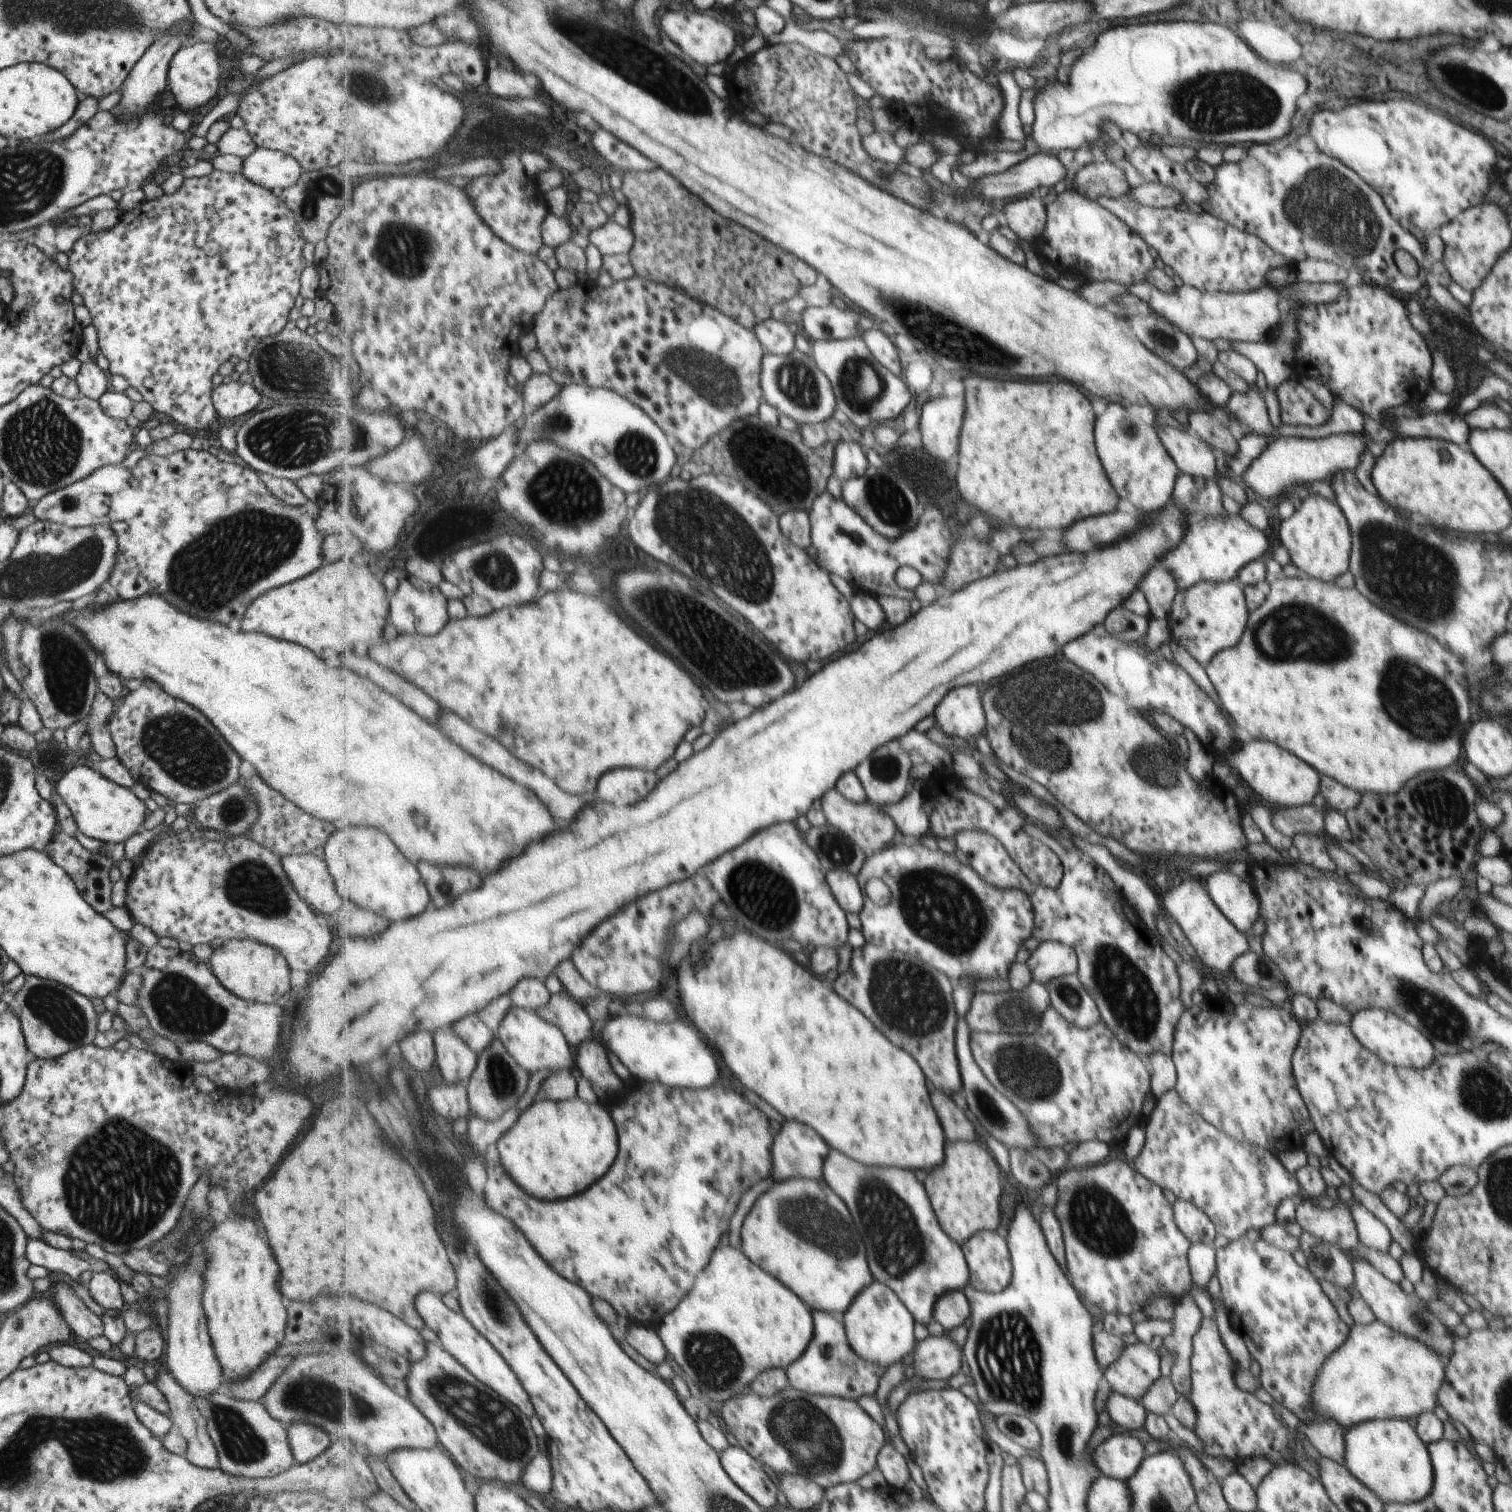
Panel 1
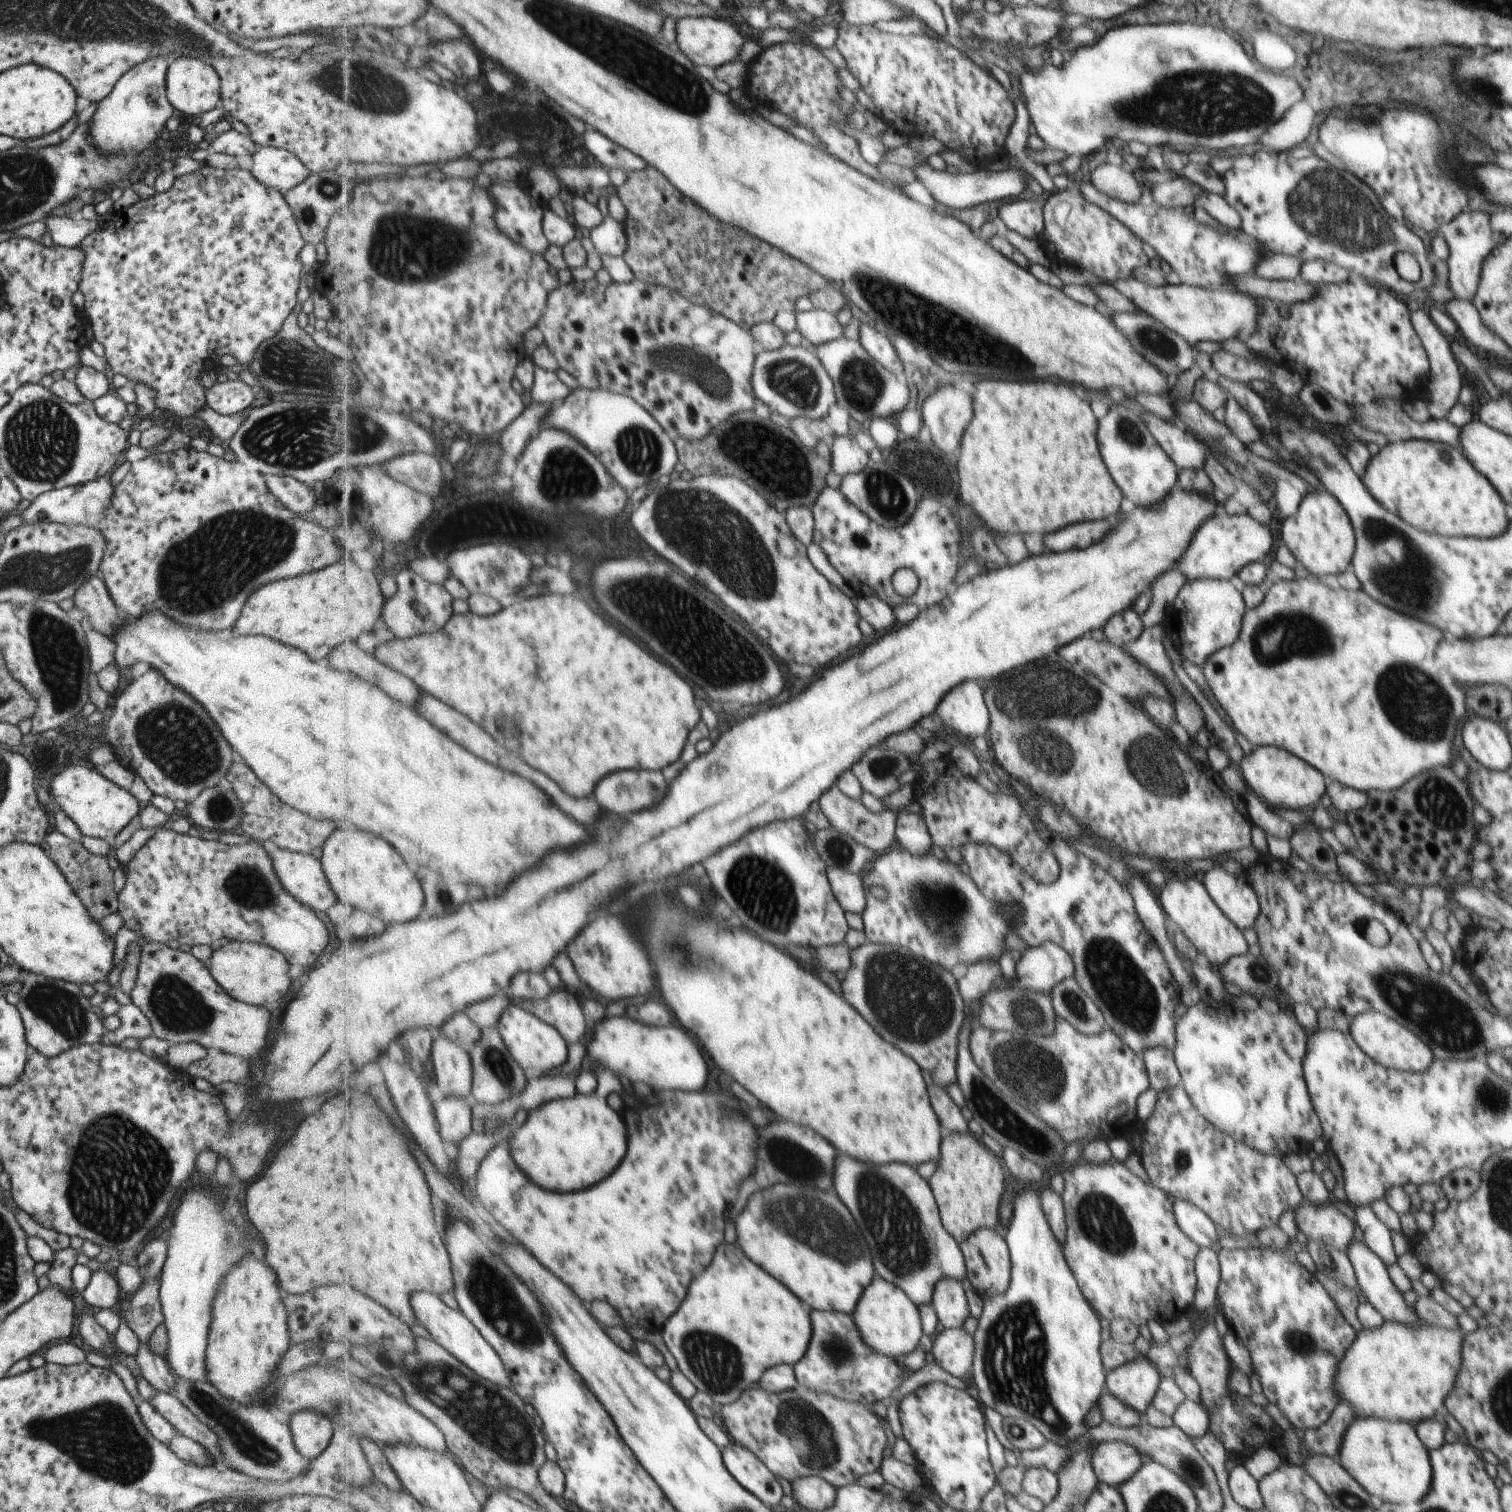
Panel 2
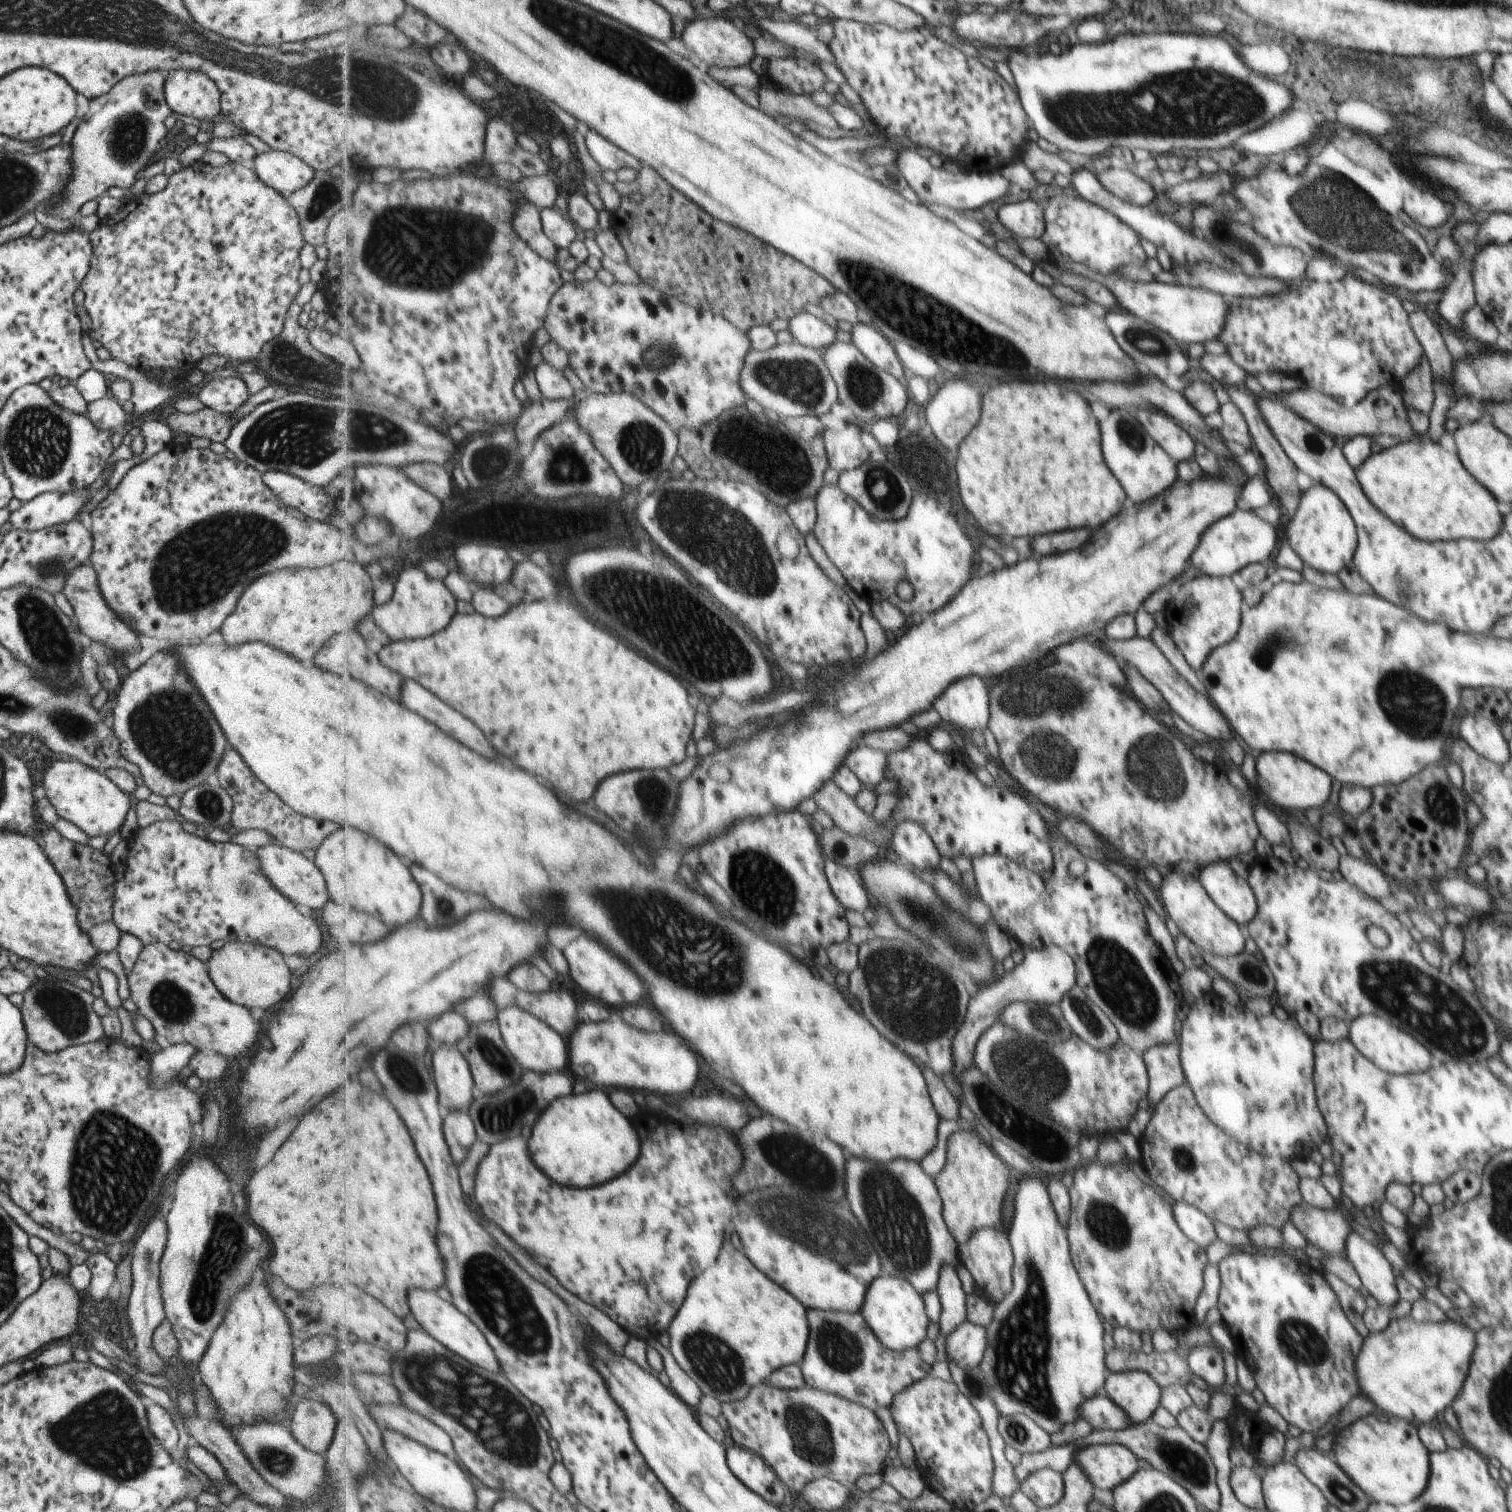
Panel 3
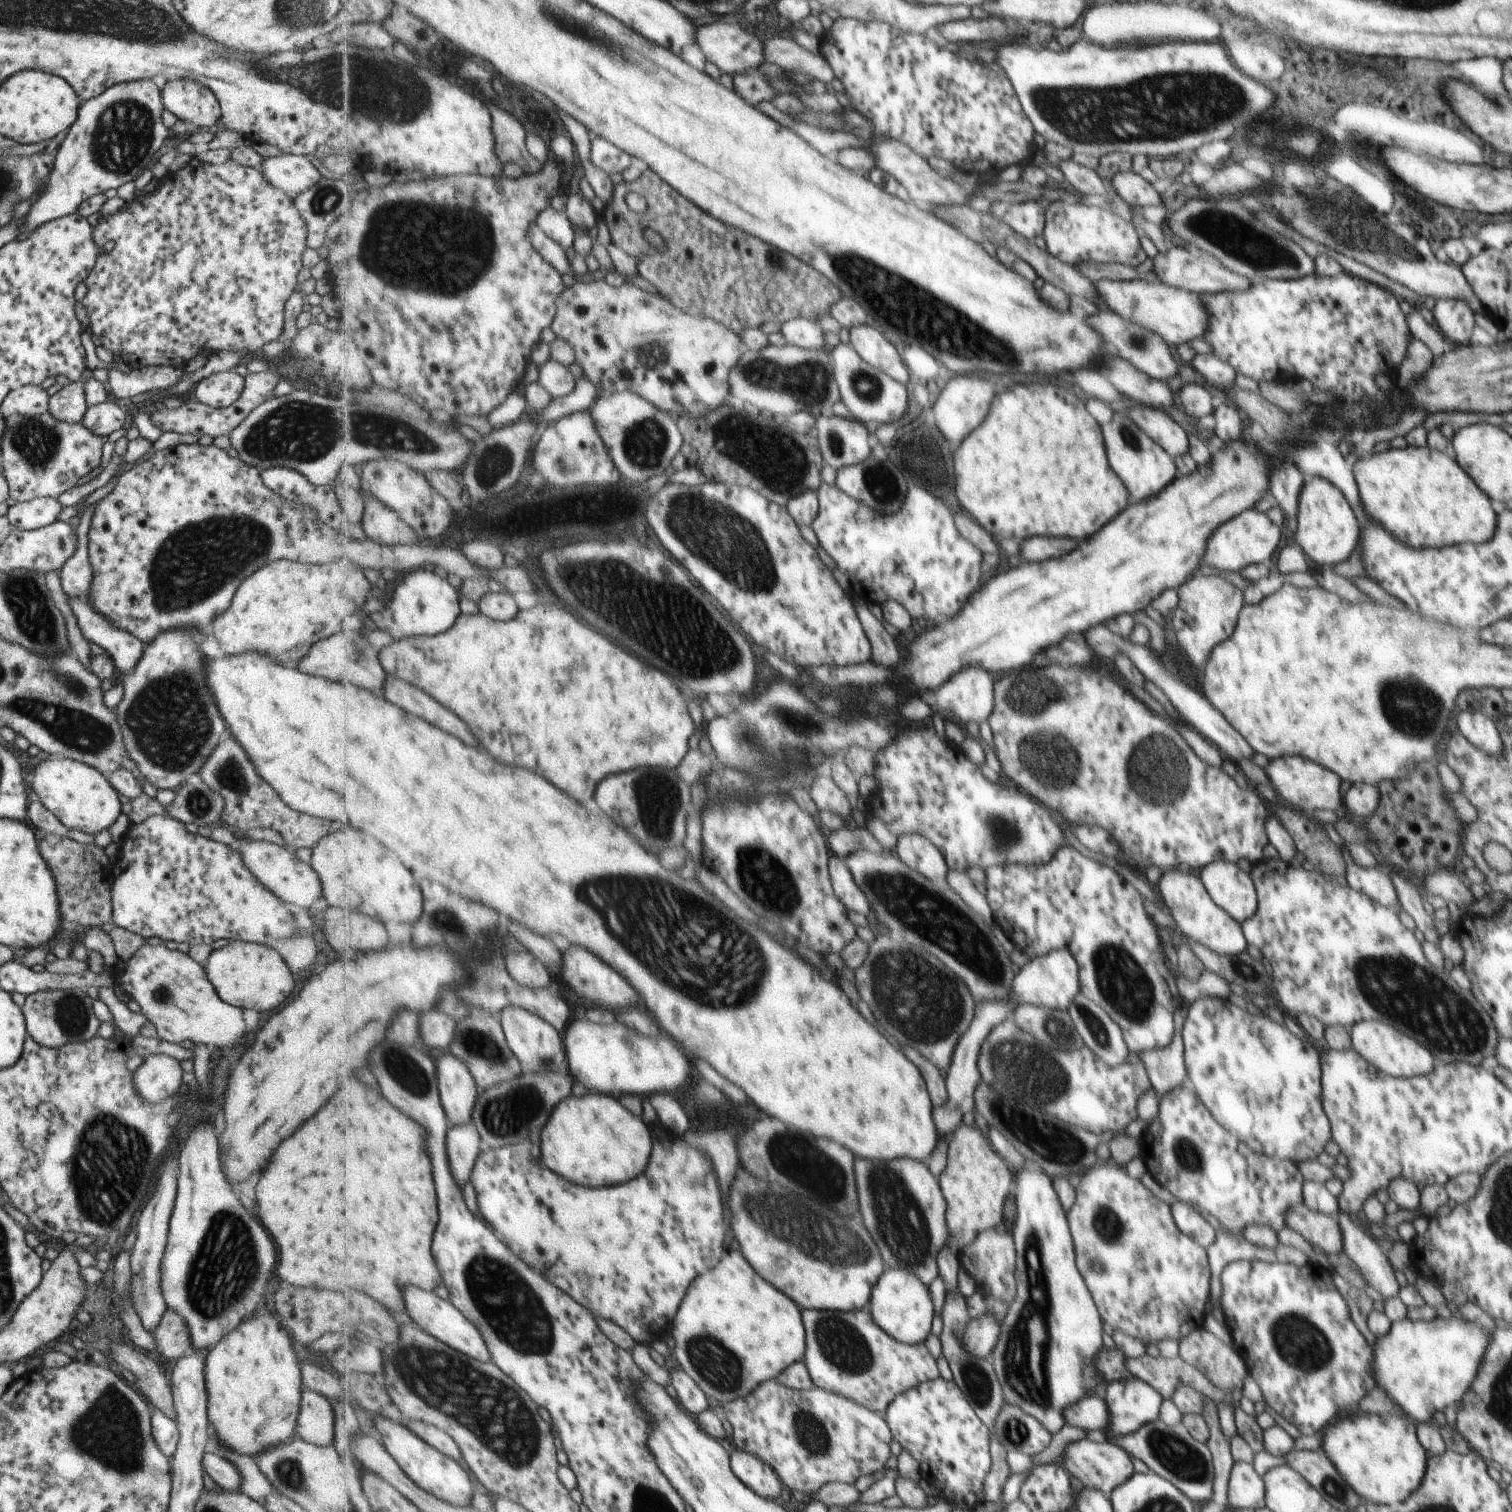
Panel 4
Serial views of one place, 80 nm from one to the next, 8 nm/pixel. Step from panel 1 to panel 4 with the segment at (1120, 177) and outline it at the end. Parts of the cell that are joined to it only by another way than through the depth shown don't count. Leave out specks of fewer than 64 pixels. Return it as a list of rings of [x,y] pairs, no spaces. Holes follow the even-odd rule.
[[[1119,171],[1112,175],[1112,180],[1117,194],[1128,206],[1157,206],[1163,202],[1161,194],[1137,173]]]

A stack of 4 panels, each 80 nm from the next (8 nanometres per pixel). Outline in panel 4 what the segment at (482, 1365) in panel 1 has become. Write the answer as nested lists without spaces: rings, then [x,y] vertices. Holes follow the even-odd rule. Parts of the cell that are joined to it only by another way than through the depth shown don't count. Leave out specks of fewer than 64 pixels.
[[[412,1284],[404,1288],[404,1301],[407,1312],[425,1332],[432,1334],[441,1342],[457,1349],[459,1352],[477,1358],[482,1363],[491,1362],[492,1354],[482,1332],[450,1299],[441,1298],[436,1291],[428,1291],[416,1284]]]

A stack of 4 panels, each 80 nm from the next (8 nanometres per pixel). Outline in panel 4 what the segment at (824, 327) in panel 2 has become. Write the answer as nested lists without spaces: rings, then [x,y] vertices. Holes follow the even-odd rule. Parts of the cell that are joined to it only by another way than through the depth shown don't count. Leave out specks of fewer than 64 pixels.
[[[797,317],[782,324],[782,334],[786,342],[804,349],[827,348],[822,332],[824,331],[818,321],[806,317]]]

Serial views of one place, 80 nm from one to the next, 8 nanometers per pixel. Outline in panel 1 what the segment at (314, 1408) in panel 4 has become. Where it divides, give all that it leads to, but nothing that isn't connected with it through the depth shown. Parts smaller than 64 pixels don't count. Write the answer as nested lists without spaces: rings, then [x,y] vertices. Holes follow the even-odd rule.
[[[289,1424],[285,1427],[287,1442],[293,1462],[303,1465],[320,1456],[331,1444],[327,1434],[315,1426],[303,1424]]]

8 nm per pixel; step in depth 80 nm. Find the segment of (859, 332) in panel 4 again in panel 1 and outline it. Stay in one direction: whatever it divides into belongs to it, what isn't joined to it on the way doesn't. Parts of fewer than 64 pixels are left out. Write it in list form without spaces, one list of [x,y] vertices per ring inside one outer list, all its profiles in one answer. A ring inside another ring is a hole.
[[[874,327],[865,331],[861,337],[869,344],[873,356],[896,376],[901,377],[901,374],[903,374],[903,370],[901,370],[902,362],[899,358],[899,350],[892,342],[892,336],[885,330],[877,330]]]

